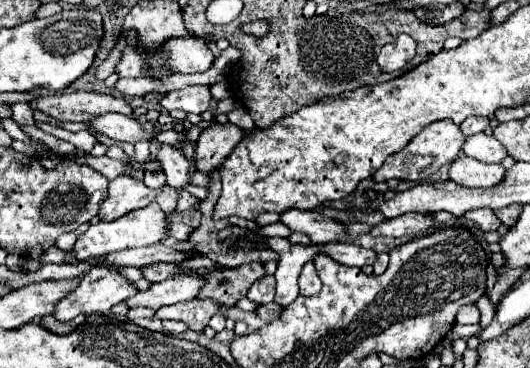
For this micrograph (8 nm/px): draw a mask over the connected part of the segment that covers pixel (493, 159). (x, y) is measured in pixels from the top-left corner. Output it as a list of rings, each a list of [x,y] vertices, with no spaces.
[[[484,133],[468,137],[464,143],[464,153],[482,163],[500,163],[508,155],[504,151],[504,145],[496,137]]]

